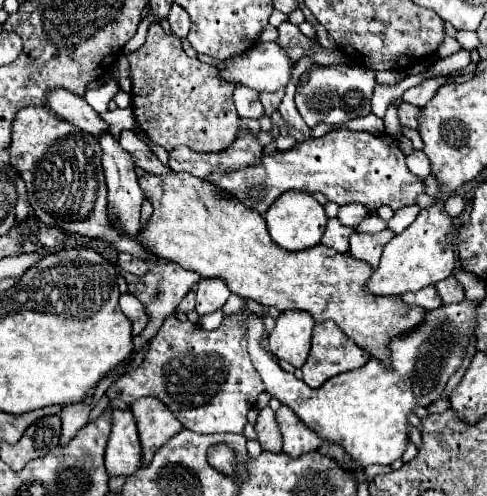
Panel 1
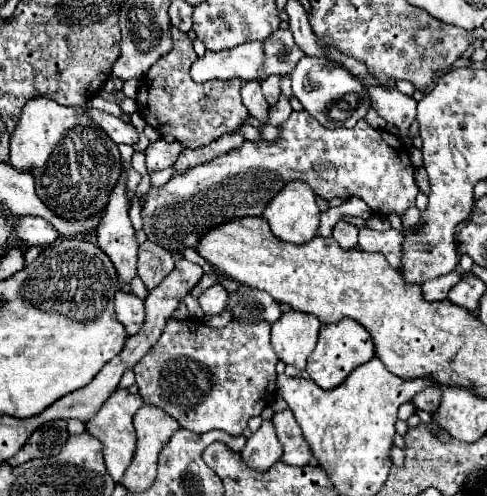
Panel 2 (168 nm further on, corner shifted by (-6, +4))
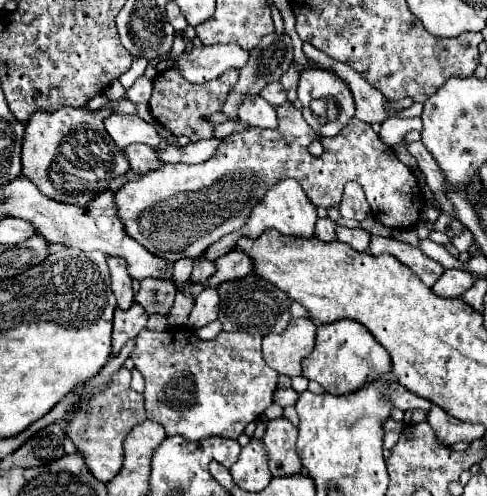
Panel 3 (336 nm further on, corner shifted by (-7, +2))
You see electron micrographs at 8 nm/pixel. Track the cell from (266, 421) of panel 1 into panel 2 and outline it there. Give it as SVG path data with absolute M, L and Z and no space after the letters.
M270 420L262 422L258 432L254 432L246 446L240 450L242 460L258 472L266 472L274 462L282 456L282 446L278 446L278 438L274 438L274 426Z

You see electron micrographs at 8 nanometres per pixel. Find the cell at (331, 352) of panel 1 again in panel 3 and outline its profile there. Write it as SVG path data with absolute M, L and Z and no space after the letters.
M339 320L331 324L321 324L317 328L317 340L313 352L303 360L303 376L307 380L319 382L329 394L349 394L375 380L389 374L391 362L381 344L355 320Z

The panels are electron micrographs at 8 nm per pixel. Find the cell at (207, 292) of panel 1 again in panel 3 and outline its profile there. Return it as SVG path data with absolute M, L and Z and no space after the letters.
M205 288L197 298L195 306L189 314L189 326L191 328L201 328L213 320L217 320L219 312L219 294L217 288Z

